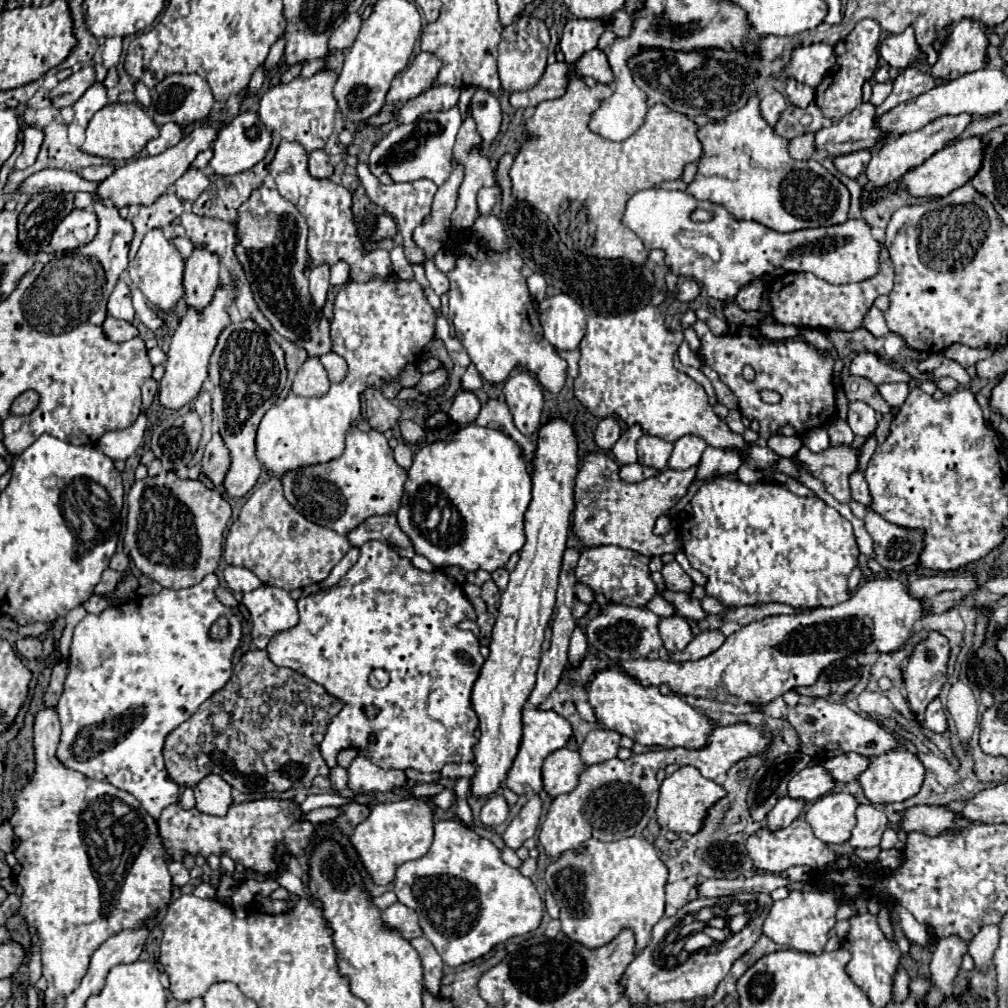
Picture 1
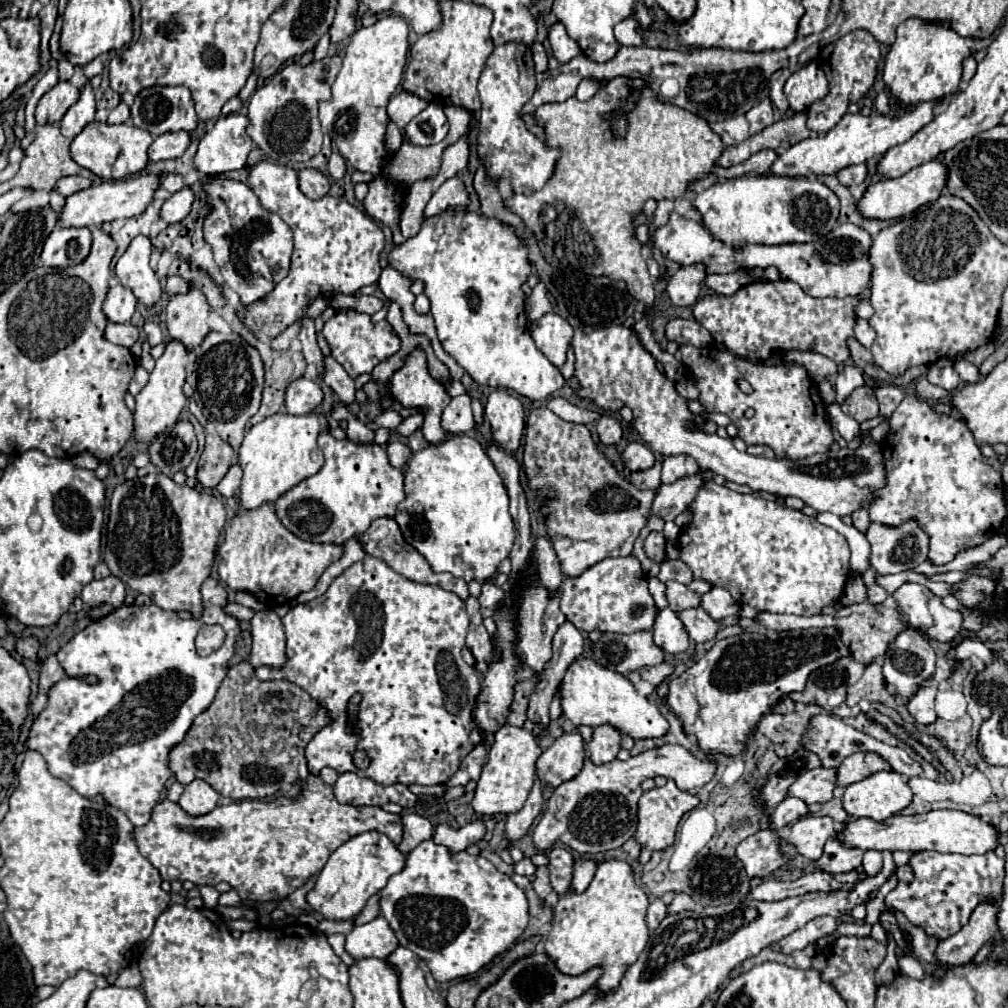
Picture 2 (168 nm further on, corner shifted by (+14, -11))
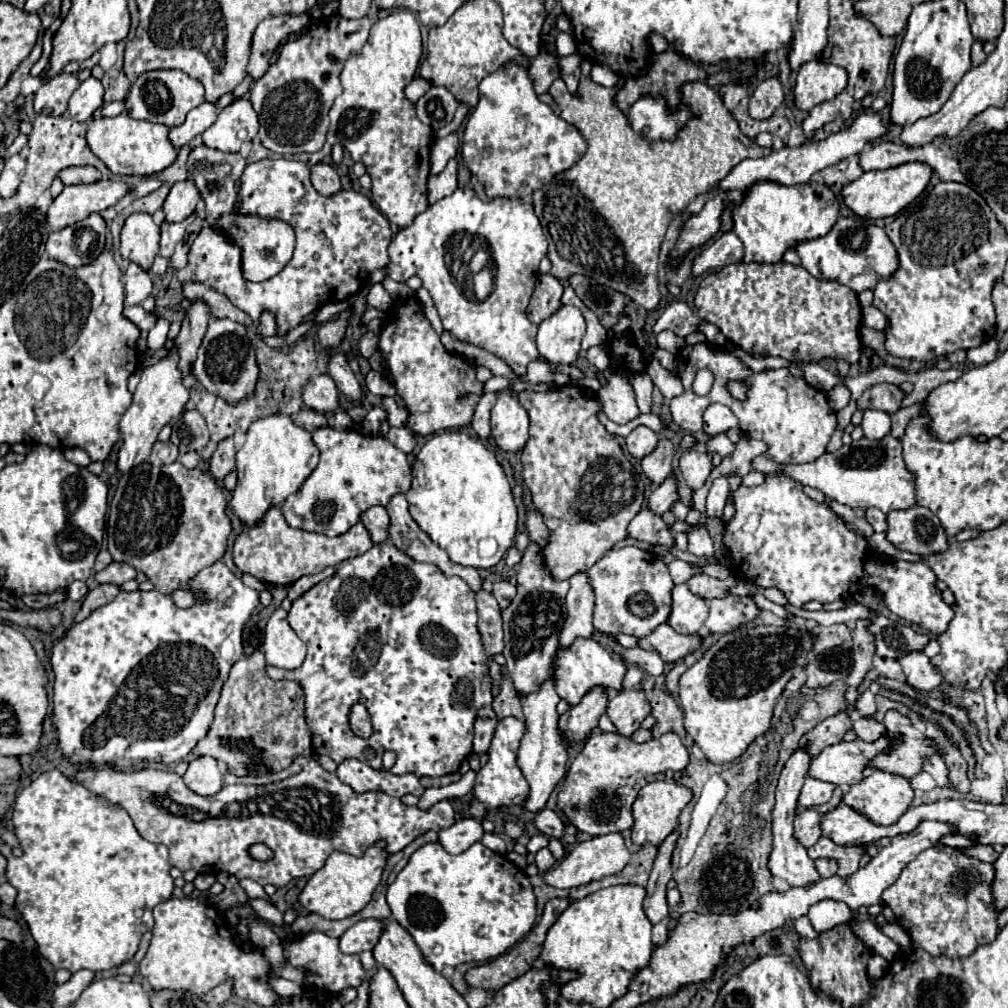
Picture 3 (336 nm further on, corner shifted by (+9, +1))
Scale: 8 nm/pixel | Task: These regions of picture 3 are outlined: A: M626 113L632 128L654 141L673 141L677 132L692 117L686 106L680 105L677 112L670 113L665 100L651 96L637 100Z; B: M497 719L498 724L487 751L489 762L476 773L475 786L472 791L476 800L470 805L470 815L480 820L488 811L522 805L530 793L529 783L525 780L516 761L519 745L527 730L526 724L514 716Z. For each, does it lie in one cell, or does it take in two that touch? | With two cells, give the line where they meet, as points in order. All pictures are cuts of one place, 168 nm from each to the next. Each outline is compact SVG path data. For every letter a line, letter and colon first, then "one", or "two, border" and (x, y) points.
A: one
B: one

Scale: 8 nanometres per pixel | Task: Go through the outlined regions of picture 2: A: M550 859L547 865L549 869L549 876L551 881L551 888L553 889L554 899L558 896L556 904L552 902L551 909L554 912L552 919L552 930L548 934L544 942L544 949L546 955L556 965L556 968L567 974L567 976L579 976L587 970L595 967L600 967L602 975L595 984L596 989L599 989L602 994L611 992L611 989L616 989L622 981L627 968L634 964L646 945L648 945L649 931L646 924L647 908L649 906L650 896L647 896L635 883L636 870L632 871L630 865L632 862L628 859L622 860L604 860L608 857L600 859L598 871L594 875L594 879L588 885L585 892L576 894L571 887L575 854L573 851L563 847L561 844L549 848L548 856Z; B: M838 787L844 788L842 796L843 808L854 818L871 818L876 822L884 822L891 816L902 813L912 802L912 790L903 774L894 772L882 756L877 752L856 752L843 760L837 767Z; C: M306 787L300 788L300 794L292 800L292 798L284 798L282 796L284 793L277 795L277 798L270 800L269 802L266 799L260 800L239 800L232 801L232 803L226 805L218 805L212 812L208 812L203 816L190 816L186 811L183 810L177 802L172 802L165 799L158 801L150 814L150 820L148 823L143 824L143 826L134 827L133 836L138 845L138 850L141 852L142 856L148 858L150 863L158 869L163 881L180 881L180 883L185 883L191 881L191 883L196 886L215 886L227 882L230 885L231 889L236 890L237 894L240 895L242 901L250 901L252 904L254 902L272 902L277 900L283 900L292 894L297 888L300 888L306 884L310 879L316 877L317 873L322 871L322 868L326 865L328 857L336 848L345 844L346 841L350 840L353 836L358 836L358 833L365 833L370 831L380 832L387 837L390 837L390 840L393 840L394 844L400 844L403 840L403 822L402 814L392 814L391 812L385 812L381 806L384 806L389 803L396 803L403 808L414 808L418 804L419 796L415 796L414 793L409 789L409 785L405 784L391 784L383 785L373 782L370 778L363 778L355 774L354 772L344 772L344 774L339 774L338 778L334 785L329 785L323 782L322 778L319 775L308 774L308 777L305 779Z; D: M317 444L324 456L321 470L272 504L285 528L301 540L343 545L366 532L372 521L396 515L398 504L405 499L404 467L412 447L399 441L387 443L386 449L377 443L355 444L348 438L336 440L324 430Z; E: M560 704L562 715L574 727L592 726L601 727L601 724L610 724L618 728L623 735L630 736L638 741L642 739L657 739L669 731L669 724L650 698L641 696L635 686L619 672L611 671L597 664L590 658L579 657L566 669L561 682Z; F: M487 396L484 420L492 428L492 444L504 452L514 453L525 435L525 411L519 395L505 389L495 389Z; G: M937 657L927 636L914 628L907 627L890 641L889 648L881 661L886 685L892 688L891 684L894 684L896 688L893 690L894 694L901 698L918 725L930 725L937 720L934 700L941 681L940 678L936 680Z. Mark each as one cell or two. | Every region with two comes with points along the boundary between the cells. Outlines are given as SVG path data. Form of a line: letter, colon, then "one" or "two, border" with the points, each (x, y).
A: one
B: two, border (892, 771), (883, 770), (872, 773), (863, 779), (850, 783), (844, 788)
C: two, border (333, 785), (333, 795), (341, 803), (357, 806), (371, 804), (380, 807)
D: two, border (385, 449), (388, 461), (394, 467), (403, 469)
E: one
F: one
G: two, border (935, 674), (931, 674), (904, 703)

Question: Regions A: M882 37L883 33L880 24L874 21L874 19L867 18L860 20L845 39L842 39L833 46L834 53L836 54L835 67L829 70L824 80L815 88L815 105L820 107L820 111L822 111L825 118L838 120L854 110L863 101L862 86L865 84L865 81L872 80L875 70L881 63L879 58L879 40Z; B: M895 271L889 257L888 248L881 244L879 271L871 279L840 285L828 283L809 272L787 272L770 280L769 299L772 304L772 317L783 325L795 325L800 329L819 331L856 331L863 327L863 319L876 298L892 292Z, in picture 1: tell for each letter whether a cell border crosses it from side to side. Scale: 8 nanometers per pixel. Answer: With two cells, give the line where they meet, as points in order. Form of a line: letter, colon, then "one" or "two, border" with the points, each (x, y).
A: one
B: one

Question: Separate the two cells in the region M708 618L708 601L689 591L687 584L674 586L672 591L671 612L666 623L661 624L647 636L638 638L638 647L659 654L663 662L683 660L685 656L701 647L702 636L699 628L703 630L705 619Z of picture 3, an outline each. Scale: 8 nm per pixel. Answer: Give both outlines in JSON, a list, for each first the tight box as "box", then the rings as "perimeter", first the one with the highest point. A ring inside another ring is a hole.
[{"box":[666,584,708,635],"perimeter":[[[687,584],[674,586],[672,591],[671,612],[666,624],[675,632],[684,635],[699,634],[708,618],[708,601],[689,591]]]},{"box":[638,624,702,662],"perimeter":[[[661,624],[647,636],[638,638],[638,647],[659,654],[663,662],[683,660],[685,656],[701,647],[702,636],[684,635],[675,632],[669,624]]]}]

